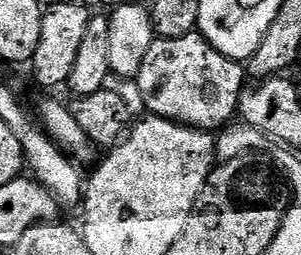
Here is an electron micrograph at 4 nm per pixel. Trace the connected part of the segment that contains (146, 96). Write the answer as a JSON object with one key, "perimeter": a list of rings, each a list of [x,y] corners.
{"perimeter":[[[196,32],[176,38],[156,37],[149,53],[145,55],[145,61],[141,63],[141,72],[133,82],[134,85],[139,85],[139,98],[148,115],[179,122],[183,126],[192,126],[195,130],[219,132],[236,117],[239,98],[245,89],[243,78],[245,79],[244,63],[235,62],[229,56],[217,52],[217,48],[209,44],[209,40]]]}

